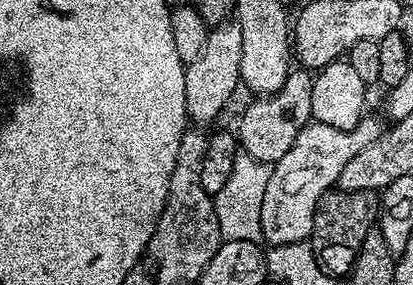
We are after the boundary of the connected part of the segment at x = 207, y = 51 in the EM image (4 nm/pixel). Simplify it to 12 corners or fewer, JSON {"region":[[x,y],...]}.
{"region":[[215,23],[184,67],[186,112],[212,122],[241,85],[242,28]]}

